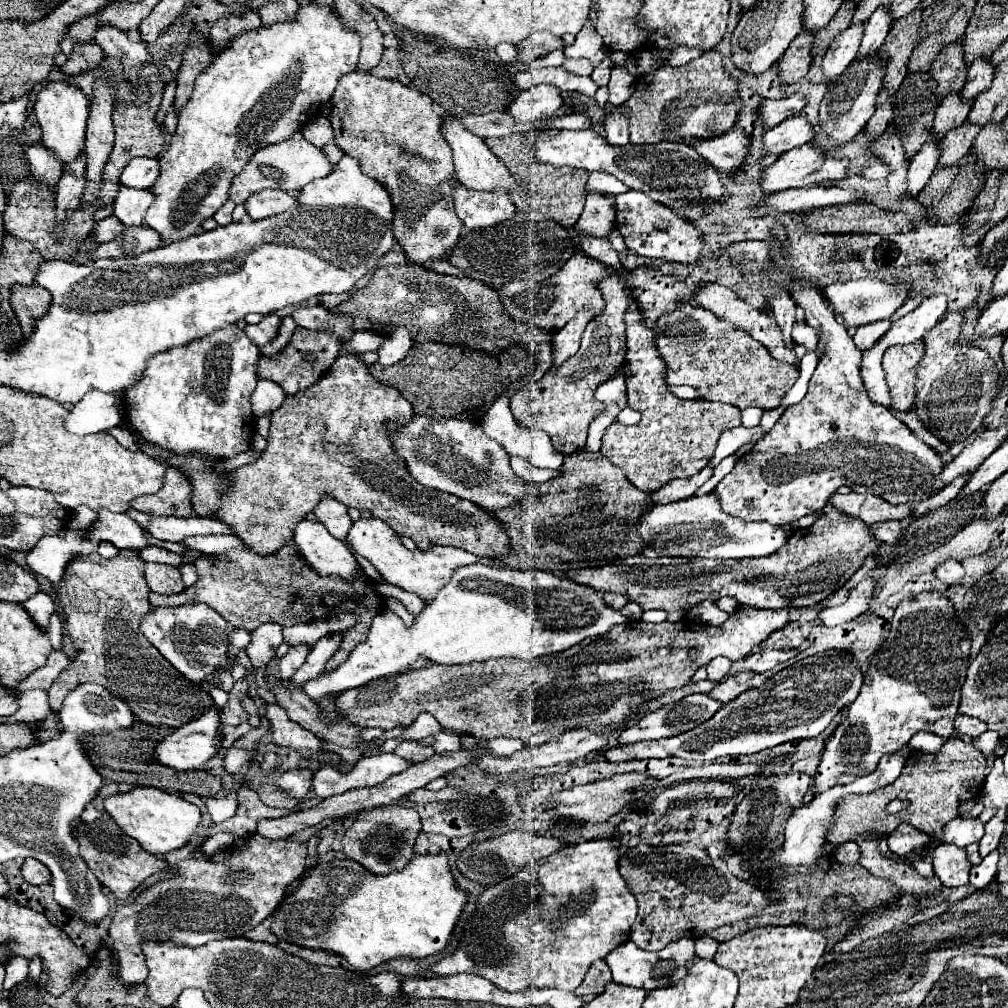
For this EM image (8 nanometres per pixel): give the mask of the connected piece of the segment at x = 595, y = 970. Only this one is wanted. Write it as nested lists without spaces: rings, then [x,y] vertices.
[[[598,960],[590,966],[584,982],[576,988],[576,996],[582,998],[584,1004],[588,1004],[590,1000],[594,1000],[596,996],[602,994],[602,990],[606,988],[606,984],[612,980],[610,976],[610,968],[606,964],[606,960]]]

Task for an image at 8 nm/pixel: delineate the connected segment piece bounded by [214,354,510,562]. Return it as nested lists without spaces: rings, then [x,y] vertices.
[[[354,354],[340,356],[326,376],[322,376],[308,390],[286,396],[282,406],[272,412],[272,426],[264,454],[228,474],[228,484],[220,496],[220,506],[214,516],[234,526],[238,536],[256,552],[272,554],[292,538],[298,522],[314,510],[322,494],[332,494],[348,508],[354,506],[358,510],[370,510],[372,516],[384,520],[400,536],[412,538],[420,550],[430,550],[430,546],[454,546],[472,552],[482,562],[494,562],[494,558],[500,558],[506,550],[510,550],[502,522],[498,522],[498,518],[494,518],[488,510],[482,510],[468,500],[430,490],[420,482],[414,482],[406,470],[406,462],[394,454],[394,442],[390,442],[384,424],[398,422],[402,426],[402,422],[410,422],[412,416],[414,410],[410,402],[402,398],[398,390],[376,382],[370,376],[368,366],[364,366]]]

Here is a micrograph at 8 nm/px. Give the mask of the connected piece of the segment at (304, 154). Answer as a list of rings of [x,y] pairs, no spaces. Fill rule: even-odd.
[[[296,132],[286,142],[266,146],[264,150],[254,154],[254,158],[248,162],[244,172],[236,176],[236,180],[230,188],[230,200],[214,214],[214,220],[218,222],[218,226],[230,224],[234,206],[242,204],[250,194],[256,194],[256,192],[266,190],[266,188],[278,188],[278,190],[284,190],[284,192],[300,192],[306,184],[310,184],[316,178],[324,178],[330,172],[334,172],[334,164],[328,160],[324,150],[316,148],[314,144],[304,140],[304,136],[300,132]]]

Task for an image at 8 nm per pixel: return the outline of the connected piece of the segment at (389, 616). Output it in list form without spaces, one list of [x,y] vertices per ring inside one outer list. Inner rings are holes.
[[[478,562],[458,568],[452,580],[414,618],[412,626],[406,626],[392,610],[382,610],[382,614],[372,620],[368,640],[358,644],[336,670],[322,672],[322,676],[306,682],[304,690],[312,700],[340,694],[364,686],[374,678],[404,674],[418,658],[434,664],[468,664],[506,656],[534,660],[562,652],[584,638],[606,634],[620,622],[626,622],[626,618],[602,602],[602,592],[552,572],[522,572]],[[506,586],[526,590],[526,606],[520,608],[508,602],[506,598],[512,594],[506,594]]]

